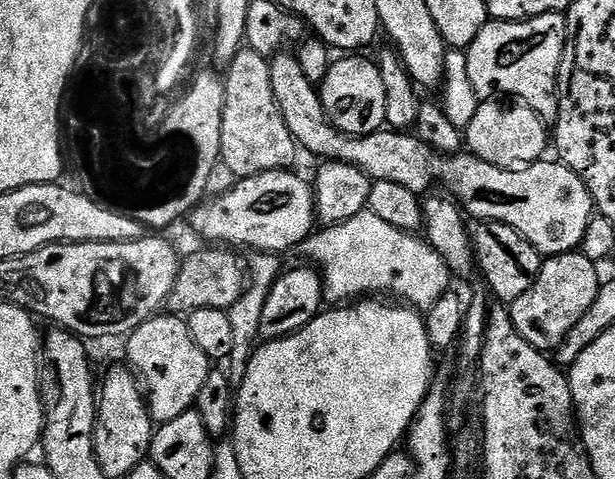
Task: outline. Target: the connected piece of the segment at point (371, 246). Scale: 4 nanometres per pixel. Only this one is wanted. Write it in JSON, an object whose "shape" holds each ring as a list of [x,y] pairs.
{"shape":[[[363,212],[352,216],[347,222],[338,226],[327,226],[319,229],[317,233],[306,239],[304,251],[316,263],[317,269],[322,275],[324,294],[331,303],[346,304],[351,300],[361,299],[363,296],[390,296],[395,294],[395,299],[401,300],[411,308],[417,308],[425,312],[440,300],[451,289],[452,275],[448,264],[433,250],[425,237],[417,233],[401,230],[388,220],[380,220],[380,216],[369,212]]]}

